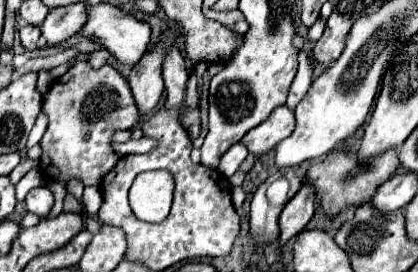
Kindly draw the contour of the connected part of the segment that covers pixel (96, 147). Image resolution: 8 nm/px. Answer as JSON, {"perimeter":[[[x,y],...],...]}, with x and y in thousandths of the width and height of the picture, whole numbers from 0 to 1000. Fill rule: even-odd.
{"perimeter":[[[179,232],[108,342],[103,408],[117,430],[117,467],[98,511],[98,621],[108,643],[146,673],[179,651],[203,680],[237,680],[256,629],[285,592],[266,540],[285,408],[318,386],[323,371],[304,298],[266,239],[222,254],[208,232]]]}

